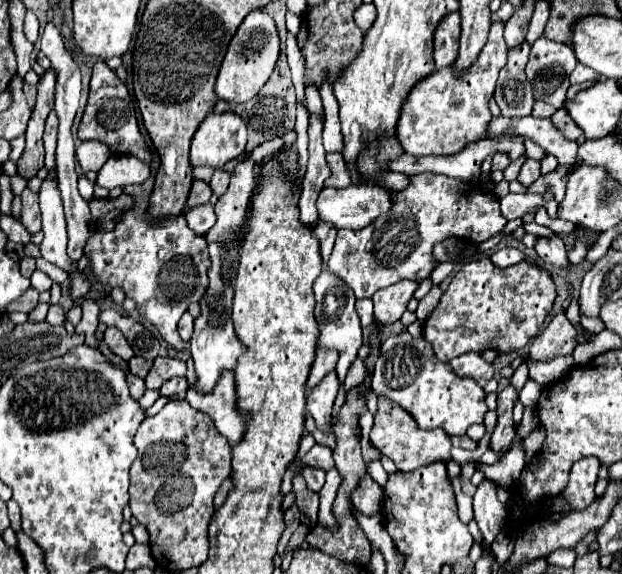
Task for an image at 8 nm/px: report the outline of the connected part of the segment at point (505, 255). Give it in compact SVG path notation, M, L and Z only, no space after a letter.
M505 247L505 249L499 249L491 255L491 261L497 265L497 267L509 267L509 265L515 265L519 261L523 261L525 255L519 251L519 249L513 249L513 247Z

